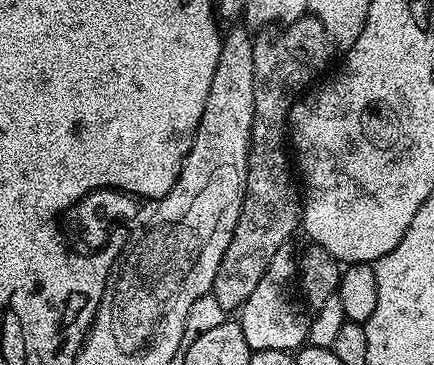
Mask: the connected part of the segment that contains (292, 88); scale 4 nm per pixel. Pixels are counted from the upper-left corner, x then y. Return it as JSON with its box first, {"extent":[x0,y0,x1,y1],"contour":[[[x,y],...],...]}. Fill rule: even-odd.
{"extent":[210,17,333,313],"contour":[[[304,17],[295,23],[288,23],[280,31],[283,32],[272,39],[258,40],[253,53],[255,118],[262,125],[256,125],[251,131],[247,196],[243,199],[243,212],[237,229],[233,229],[233,241],[229,241],[225,257],[221,257],[217,277],[210,289],[210,294],[214,295],[217,305],[221,305],[224,313],[238,312],[249,293],[257,289],[257,281],[265,277],[265,269],[269,269],[269,261],[273,261],[273,253],[288,246],[290,239],[287,238],[301,227],[301,191],[293,171],[291,176],[291,171],[287,168],[289,151],[285,146],[284,128],[282,131],[279,126],[288,122],[292,103],[326,69],[333,44],[327,38],[321,21],[314,17]]]}

